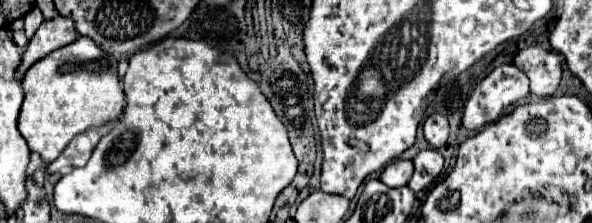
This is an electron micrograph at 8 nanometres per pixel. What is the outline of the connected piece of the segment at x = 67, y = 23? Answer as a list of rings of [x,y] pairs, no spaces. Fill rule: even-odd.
[[[54,17],[50,21],[44,21],[40,25],[40,29],[34,33],[34,37],[30,39],[24,55],[22,55],[22,63],[20,63],[20,69],[18,73],[24,75],[32,63],[36,63],[38,59],[46,57],[48,53],[64,47],[64,45],[70,45],[78,39],[78,33],[76,33],[76,27],[74,27],[74,21],[70,17]]]

